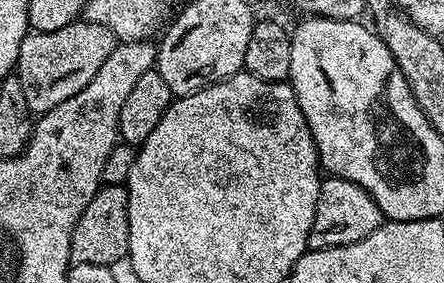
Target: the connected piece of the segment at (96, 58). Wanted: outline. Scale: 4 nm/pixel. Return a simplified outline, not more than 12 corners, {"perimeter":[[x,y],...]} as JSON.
{"perimeter":[[79,19],[27,32],[16,76],[31,114],[92,83],[108,27]]}

